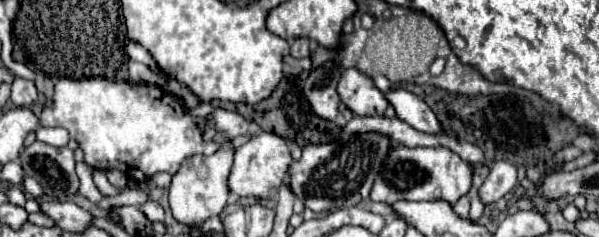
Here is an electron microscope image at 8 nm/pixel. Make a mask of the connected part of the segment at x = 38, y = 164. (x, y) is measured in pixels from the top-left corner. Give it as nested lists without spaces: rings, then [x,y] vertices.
[[[35,142],[21,152],[21,168],[35,178],[45,196],[51,200],[67,200],[77,194],[79,178],[75,174],[75,158],[69,148],[53,148]]]

